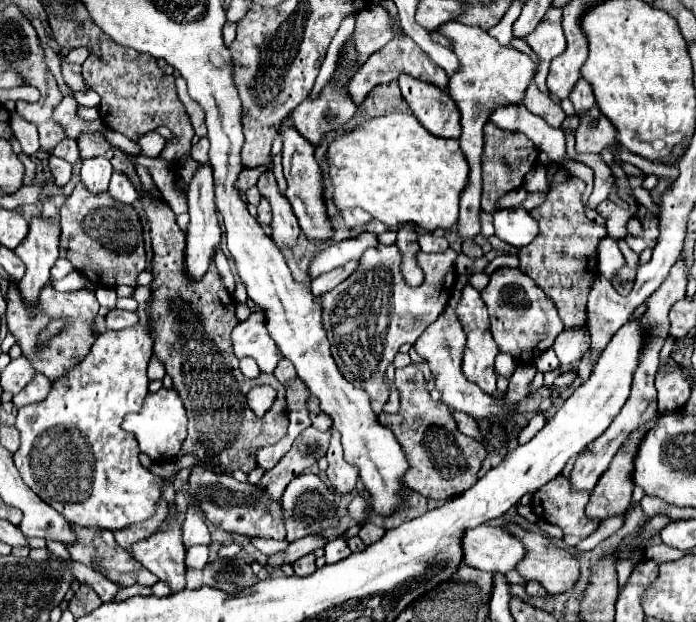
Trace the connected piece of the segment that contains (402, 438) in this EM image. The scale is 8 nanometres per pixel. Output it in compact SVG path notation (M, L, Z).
M416 365L396 369L394 385L400 391L400 411L390 415L390 419L380 419L380 423L396 435L408 459L410 467L402 481L412 491L432 499L450 499L464 493L478 481L478 469L486 457L484 445L458 431L456 421L442 401L432 401L424 375Z

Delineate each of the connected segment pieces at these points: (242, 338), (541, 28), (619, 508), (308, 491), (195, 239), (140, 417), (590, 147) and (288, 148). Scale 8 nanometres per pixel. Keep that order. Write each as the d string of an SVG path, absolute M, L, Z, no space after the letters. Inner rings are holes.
M254 311L246 321L242 321L232 331L232 343L234 343L234 353L238 359L242 357L256 359L258 367L264 373L272 373L276 365L280 363L280 359L284 359L276 343L268 337L262 311Z
M550 7L546 11L546 15L542 17L542 23L538 23L538 27L534 29L534 33L526 35L526 43L542 59L542 65L540 65L534 81L536 81L538 89L548 95L548 87L546 87L544 79L548 75L550 61L556 55L564 53L564 49L566 49L566 37L562 31L562 9Z
M654 421L638 431L634 431L622 449L616 453L612 459L610 467L602 473L600 481L596 483L594 491L590 493L590 501L586 505L586 515L592 519L604 521L614 515L624 515L630 507L630 497L634 485L630 483L630 473L632 473L632 461L638 443L642 441L644 433L654 425Z
M304 473L304 475L298 475L296 479L292 479L280 499L286 539L296 541L306 535L324 535L324 531L334 529L340 521L336 499L338 499L338 495L336 495L334 487L324 483L324 479L320 475Z
M200 163L198 171L190 179L188 187L188 207L190 207L190 225L186 229L186 273L192 279L200 279L214 257L214 251L220 247L220 225L218 225L218 211L214 207L214 175L208 163Z
M160 389L158 393L154 395L150 393L146 397L140 413L126 415L122 427L136 437L142 453L150 455L154 461L166 461L166 459L174 459L176 453L180 451L180 445L186 439L186 423L188 417L178 393L174 389Z
M592 107L586 115L580 117L580 127L576 131L576 151L580 155L600 153L600 151L614 147L614 145L618 145L616 129L598 111L598 107Z
M282 123L278 129L278 135L282 137L282 165L284 165L284 175L288 181L288 189L286 189L286 197L298 217L298 223L302 227L302 231L306 233L308 239L314 241L322 241L322 239L330 239L332 233L332 225L328 221L326 215L326 207L322 201L322 171L314 159L314 145L310 141L306 141L296 127Z

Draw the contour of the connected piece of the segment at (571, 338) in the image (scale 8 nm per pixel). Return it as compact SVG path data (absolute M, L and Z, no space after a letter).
M564 329L556 337L552 349L560 359L560 365L568 367L580 361L580 357L590 349L590 333L586 329Z

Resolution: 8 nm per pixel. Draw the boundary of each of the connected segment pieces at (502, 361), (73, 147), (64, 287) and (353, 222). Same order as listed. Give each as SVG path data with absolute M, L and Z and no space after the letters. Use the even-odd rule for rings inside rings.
M500 353L500 355L496 357L496 373L498 373L500 377L504 377L504 379L510 379L510 377L512 377L516 365L518 365L516 359L512 359L512 357L506 355L506 353Z
M67 137L49 151L49 154L66 160L72 166L81 160L76 140L68 139Z
M72 271L72 273L68 273L64 279L60 279L60 281L50 281L50 283L52 283L52 287L54 287L56 291L78 291L78 289L86 287L86 277L80 275L78 271Z
M344 209L344 211L342 211L342 219L344 219L344 225L346 225L346 227L362 227L362 225L366 225L372 217L370 217L366 211L362 211L362 209Z

